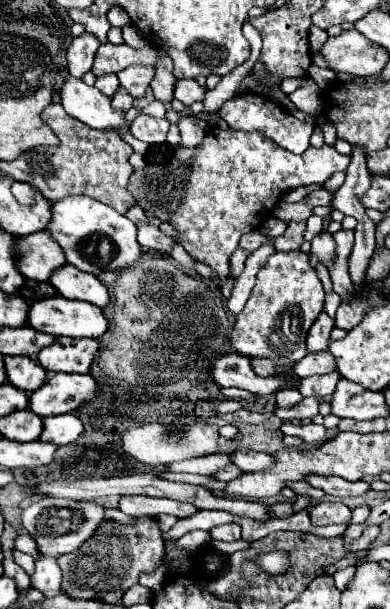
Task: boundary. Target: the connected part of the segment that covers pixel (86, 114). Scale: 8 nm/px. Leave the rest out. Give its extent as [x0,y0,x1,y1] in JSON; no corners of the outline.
[61,77,129,131]

